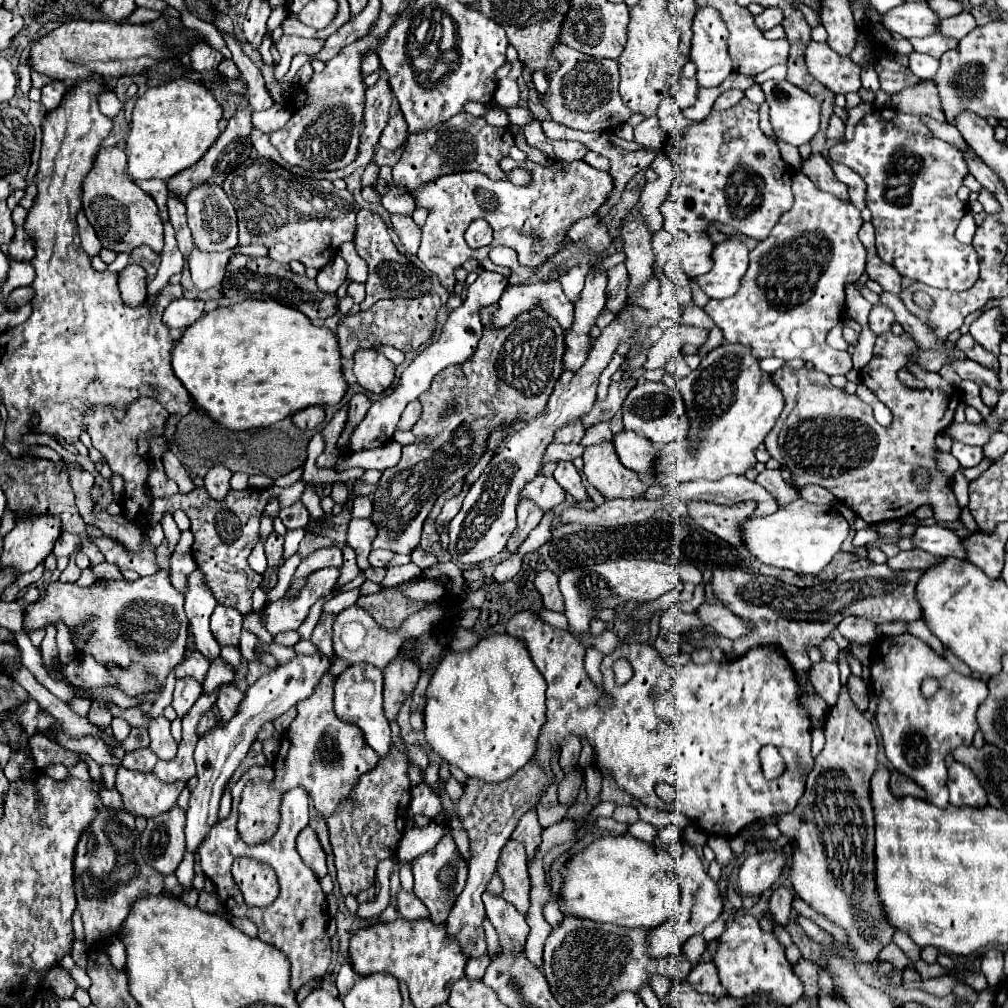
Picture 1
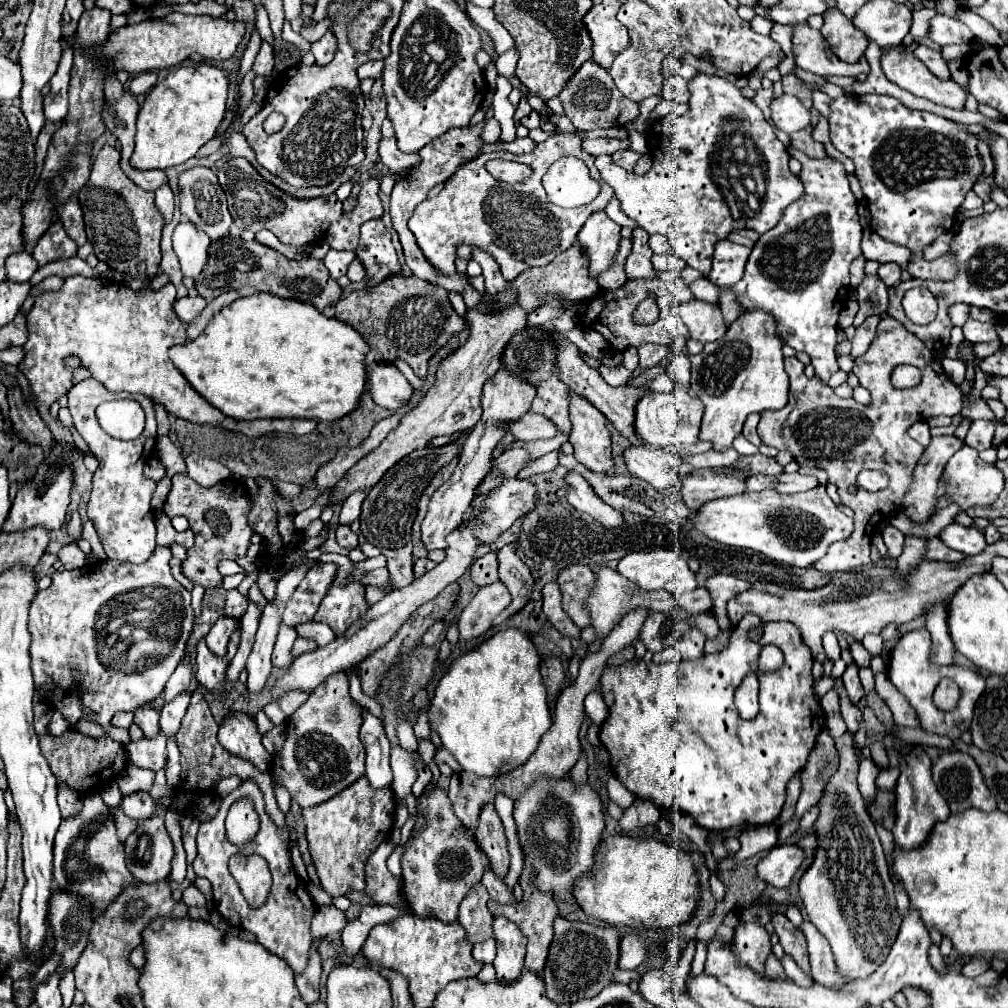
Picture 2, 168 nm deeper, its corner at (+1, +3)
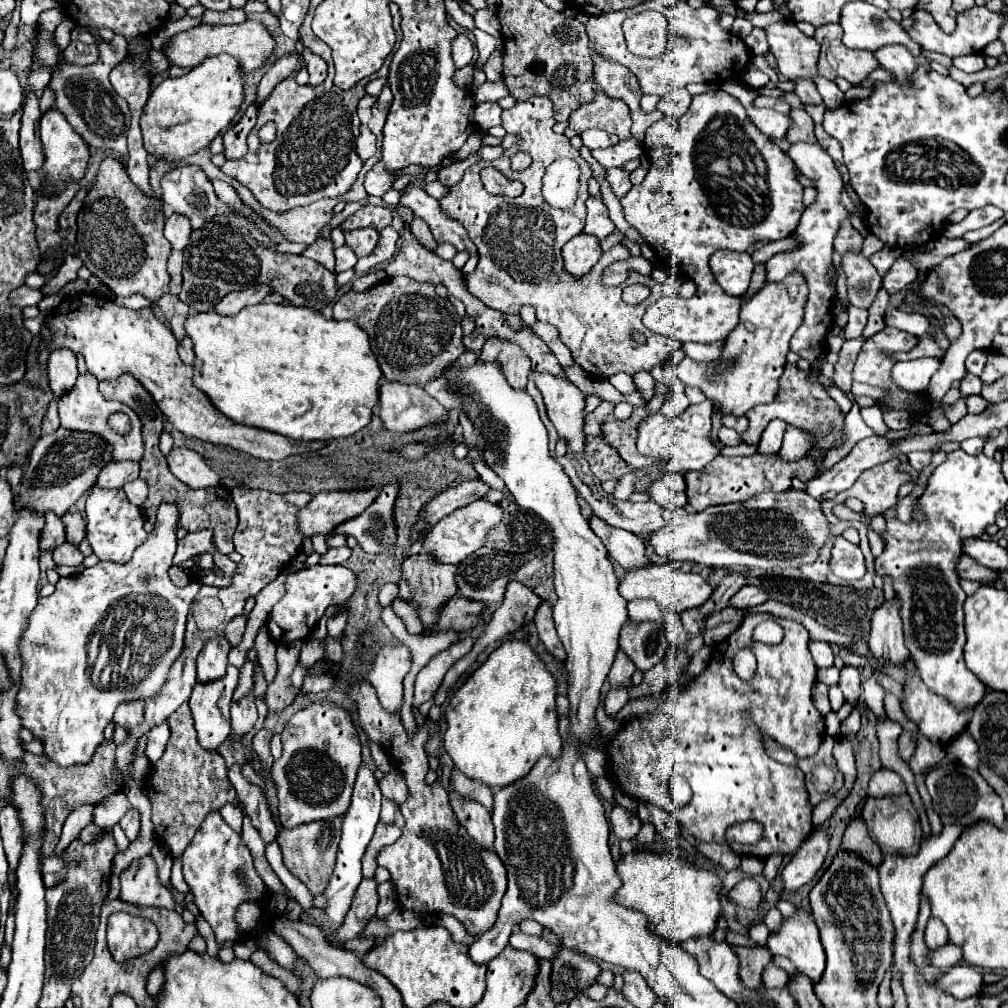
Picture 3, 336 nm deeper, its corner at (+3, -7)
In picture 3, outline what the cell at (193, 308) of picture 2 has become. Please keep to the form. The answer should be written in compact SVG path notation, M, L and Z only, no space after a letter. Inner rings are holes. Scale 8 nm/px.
M256 304L236 316L220 316L216 312L190 314L184 328L194 342L194 386L232 422L278 432L292 440L344 438L370 422L382 372L368 336L356 322L326 320L320 312L292 304Z

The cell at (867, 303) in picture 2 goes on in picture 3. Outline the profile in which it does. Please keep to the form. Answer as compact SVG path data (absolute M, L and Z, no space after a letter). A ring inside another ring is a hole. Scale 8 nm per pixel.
M862 254L842 256L842 268L848 276L848 300L856 308L870 308L880 286L882 278L874 266Z

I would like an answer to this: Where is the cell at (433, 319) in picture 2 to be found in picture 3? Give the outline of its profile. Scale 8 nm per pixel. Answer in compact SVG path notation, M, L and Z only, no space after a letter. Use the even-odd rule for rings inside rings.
M400 276L400 278L386 278L378 286L366 290L366 292L346 292L336 304L334 304L334 320L354 320L368 336L372 344L372 352L378 360L378 366L388 382L404 382L404 384L416 384L426 386L438 370L446 370L452 362L458 360L466 348L462 346L462 326L460 316L454 308L454 304L448 298L440 298L434 292L432 284L416 282L412 278Z

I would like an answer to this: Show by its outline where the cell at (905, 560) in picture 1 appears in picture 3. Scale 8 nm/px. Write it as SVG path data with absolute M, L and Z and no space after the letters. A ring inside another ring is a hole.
M962 554L956 562L956 570L958 570L958 576L960 578L968 578L968 580L978 580L978 582L990 582L996 574L994 570L986 568L986 566L980 566L976 560L972 560L970 556Z

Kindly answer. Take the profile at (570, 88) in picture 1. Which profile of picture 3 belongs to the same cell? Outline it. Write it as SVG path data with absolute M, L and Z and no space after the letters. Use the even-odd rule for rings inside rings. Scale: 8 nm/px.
M596 90L594 100L574 110L568 124L576 134L582 134L588 128L598 128L616 134L620 140L626 140L630 138L632 118L626 102L610 98L608 94L602 94L602 90Z

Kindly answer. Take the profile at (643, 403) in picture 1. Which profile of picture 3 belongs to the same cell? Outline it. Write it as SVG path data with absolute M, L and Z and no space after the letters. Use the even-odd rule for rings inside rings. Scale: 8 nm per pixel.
M704 400L702 404L690 404L678 418L666 418L662 410L652 412L648 418L640 422L638 430L638 452L652 458L662 458L672 462L680 472L688 470L702 470L712 458L720 454L718 448L710 442L710 428L712 428L712 404Z

